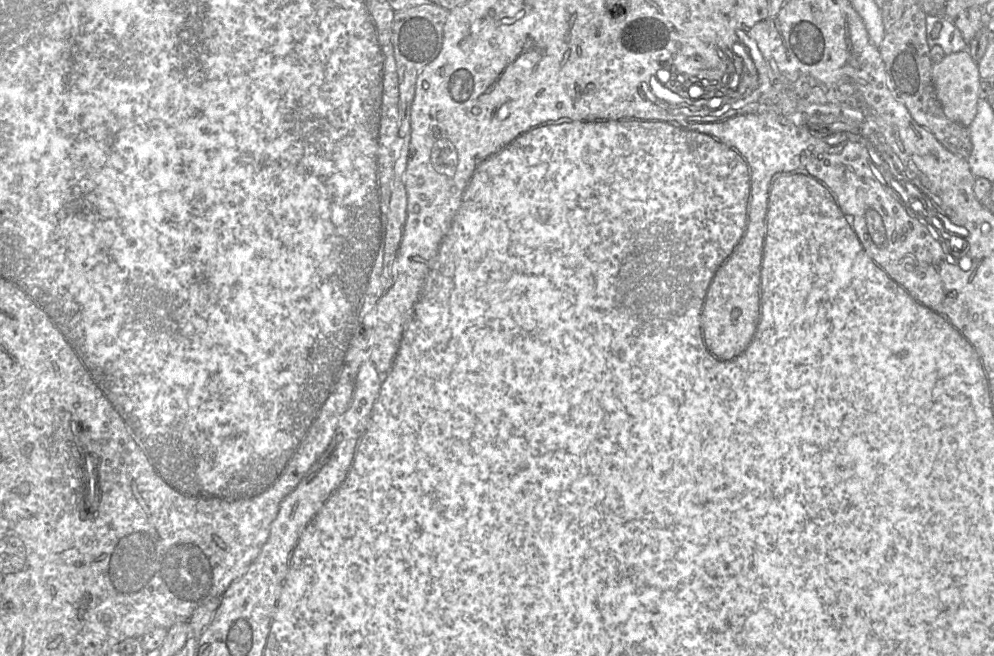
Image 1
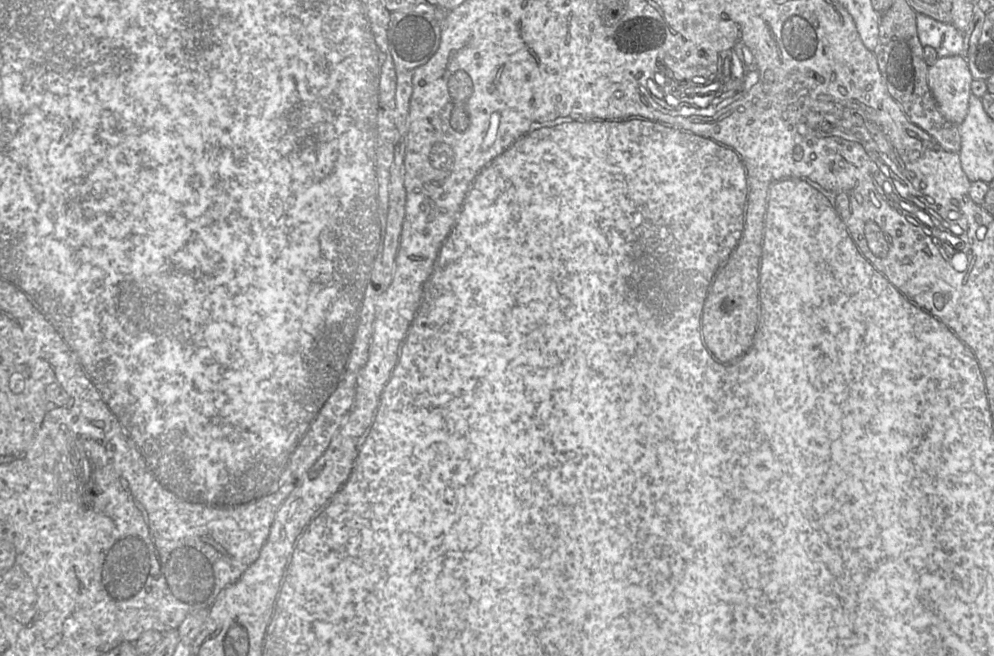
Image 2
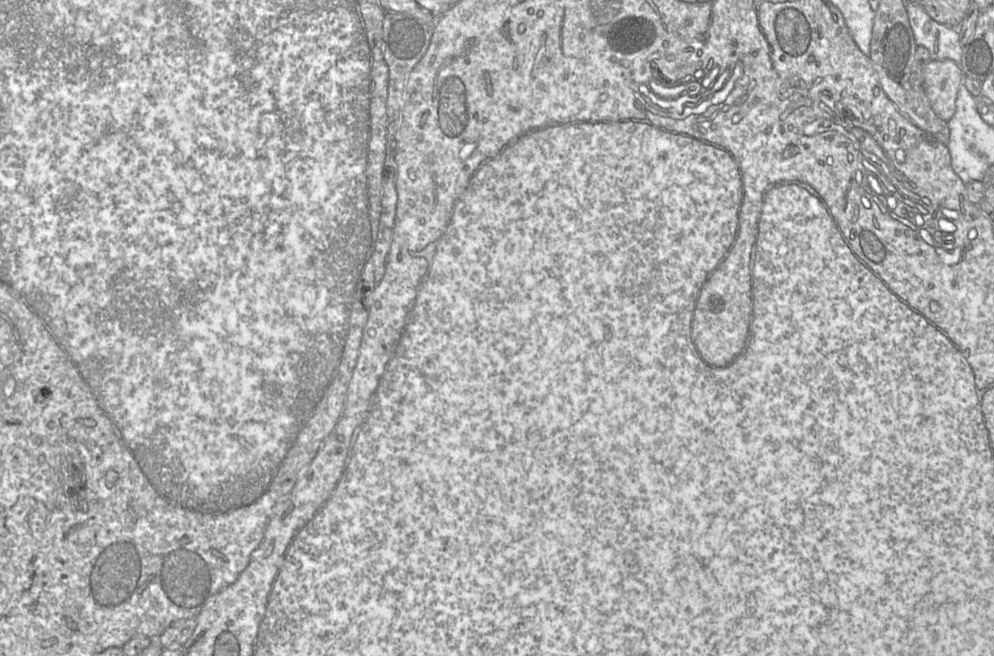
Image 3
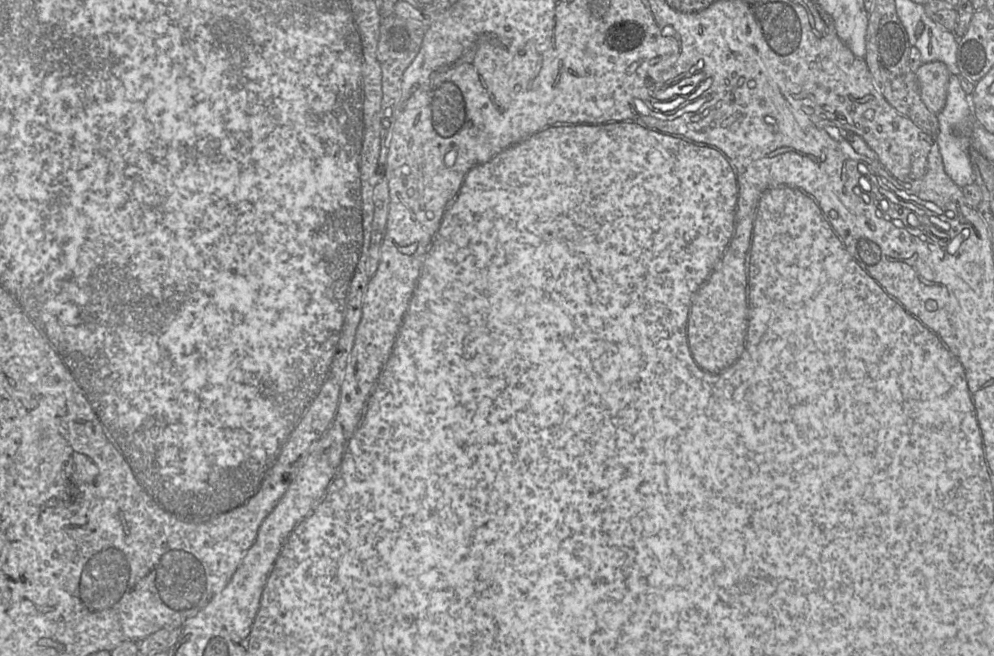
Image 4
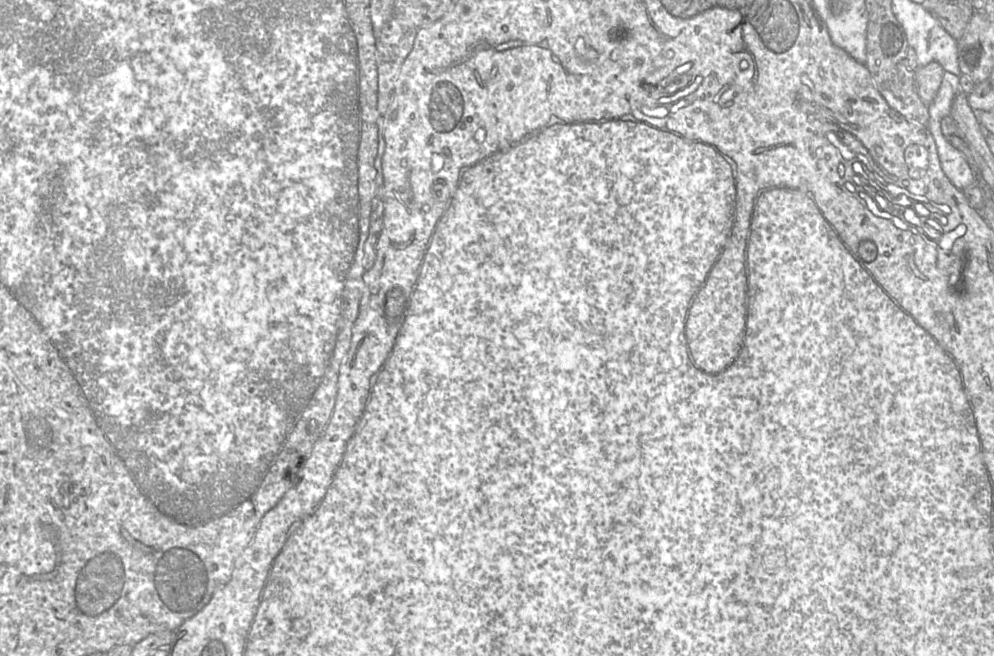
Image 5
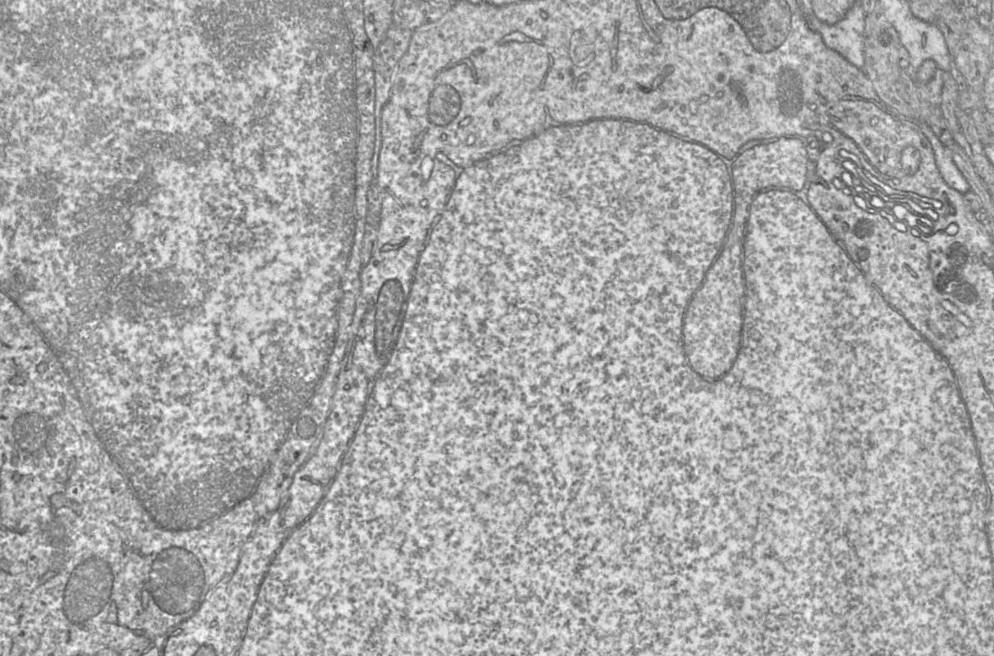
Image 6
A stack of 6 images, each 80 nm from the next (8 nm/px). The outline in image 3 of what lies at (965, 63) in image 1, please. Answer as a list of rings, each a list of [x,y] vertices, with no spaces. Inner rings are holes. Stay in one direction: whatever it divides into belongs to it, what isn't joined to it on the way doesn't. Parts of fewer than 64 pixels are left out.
[[[931,60],[922,68],[924,88],[932,110],[948,122],[956,110],[956,99],[965,75],[953,60]]]

